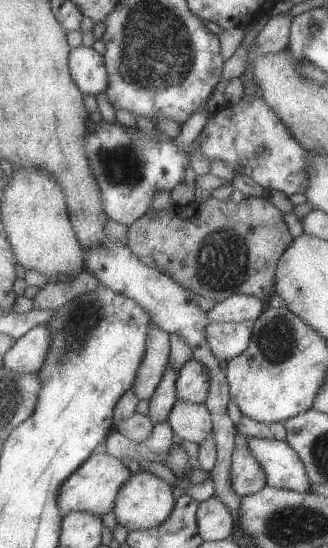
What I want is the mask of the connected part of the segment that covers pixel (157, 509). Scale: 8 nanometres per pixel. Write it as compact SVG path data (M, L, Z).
M140 469L139 472L132 474L130 482L126 482L113 512L120 525L129 532L136 532L136 530L148 530L164 524L170 518L170 514L176 510L177 502L172 484L168 484L164 478L156 476L154 472Z

